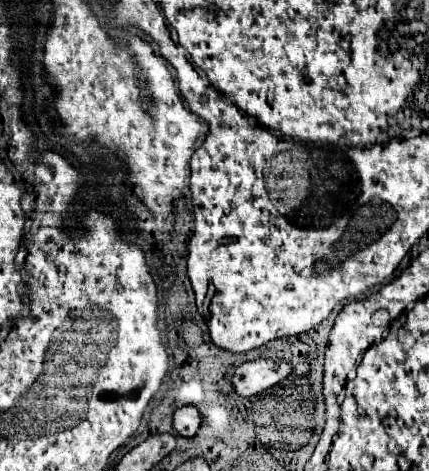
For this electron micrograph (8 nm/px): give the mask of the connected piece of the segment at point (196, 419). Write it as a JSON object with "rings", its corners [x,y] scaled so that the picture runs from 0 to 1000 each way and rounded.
{"rings":[[[450,860],[422,864],[403,881],[403,915],[422,928],[450,928],[469,902],[469,881]]]}

